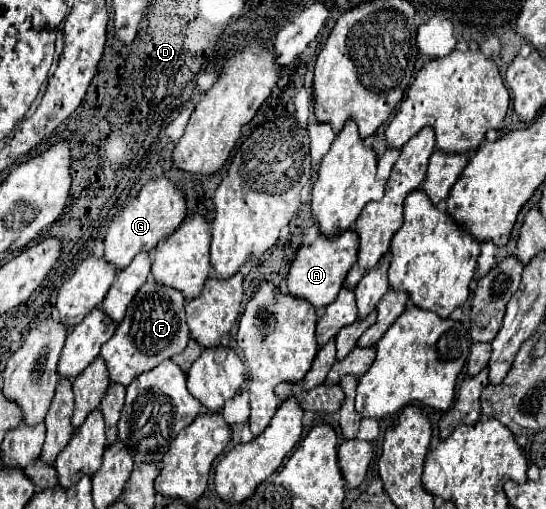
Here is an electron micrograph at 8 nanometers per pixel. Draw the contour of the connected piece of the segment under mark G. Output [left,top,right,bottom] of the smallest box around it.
[104,175,186,269]

